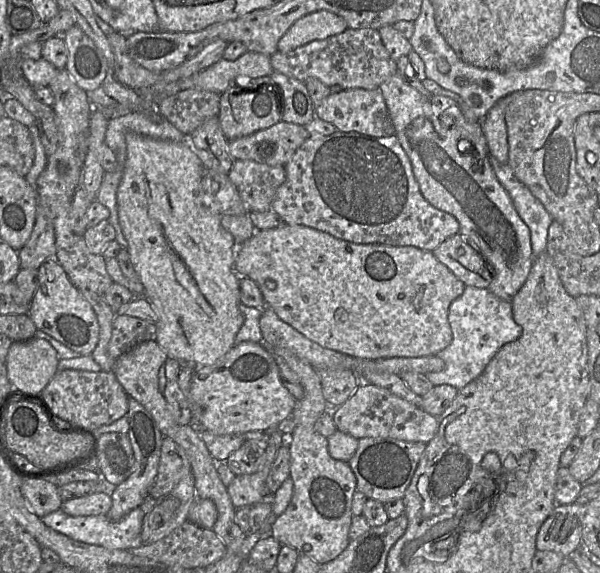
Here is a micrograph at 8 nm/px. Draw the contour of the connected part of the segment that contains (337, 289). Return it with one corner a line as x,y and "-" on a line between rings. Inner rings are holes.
284,224
277,228
257,230
240,245
235,271
240,277
249,278
259,286
267,307
273,309
277,316
288,323
305,337
320,346
341,352
359,359
383,359
393,357
424,357
436,355
447,347
452,339
448,323
450,304
464,291
465,285
444,264
436,259
432,251
414,246
389,246
385,244
357,244
333,237
332,235
303,225

